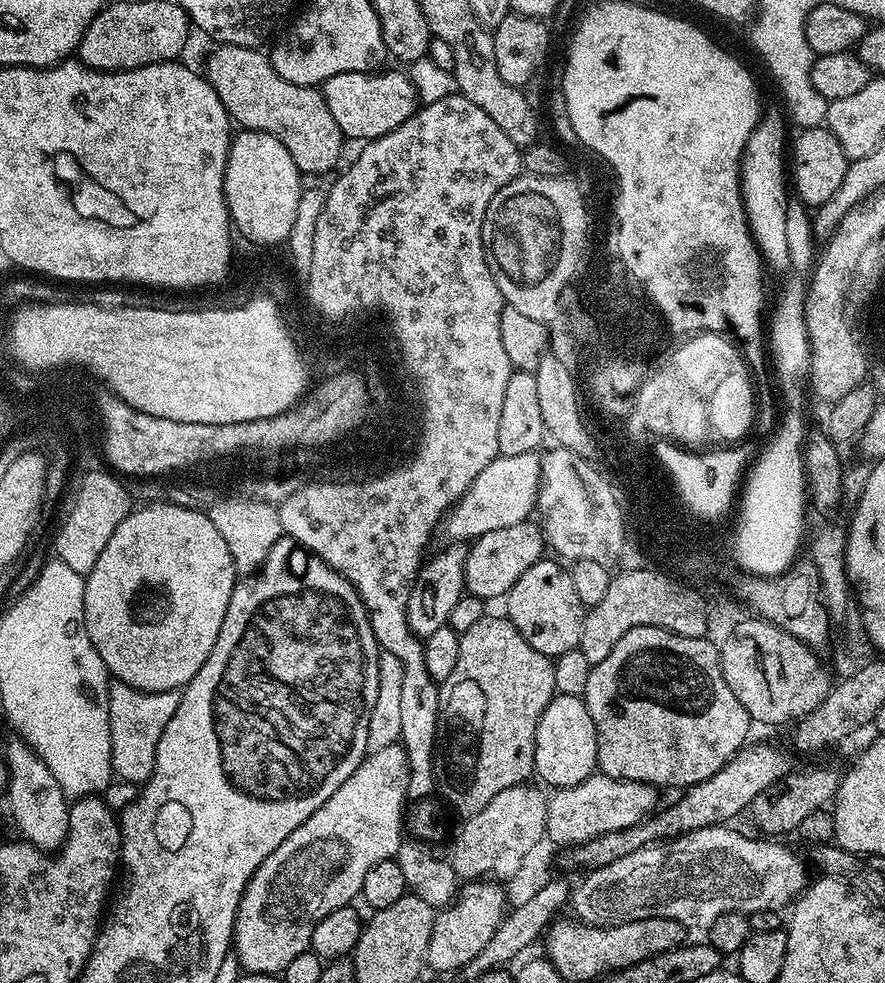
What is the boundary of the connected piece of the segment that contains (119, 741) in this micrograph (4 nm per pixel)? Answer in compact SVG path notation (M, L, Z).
M112 682L108 685L108 717L110 718L110 746L112 771L117 777L129 780L135 786L143 785L154 770L158 738L166 730L166 722L178 710L180 692L141 692L129 684Z

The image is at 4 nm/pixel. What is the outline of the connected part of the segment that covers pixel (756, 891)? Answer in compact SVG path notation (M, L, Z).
M717 826L714 828L703 828L697 832L688 832L685 836L678 836L674 840L667 842L657 842L647 848L638 850L634 854L630 854L626 858L618 858L618 862L610 862L601 868L591 869L587 873L588 876L579 885L575 885L574 891L570 897L571 907L576 907L575 915L579 917L583 923L591 924L594 928L612 928L615 924L625 924L626 922L634 922L635 920L654 920L661 916L667 920L673 920L679 924L683 924L685 929L700 928L706 930L714 922L714 918L720 918L722 914L727 912L742 912L749 914L754 911L774 911L784 910L789 907L807 889L810 883L810 876L804 873L804 864L784 845L784 842L777 842L772 838L759 838L760 840L751 840L748 836L743 836L740 832L735 832L732 826Z

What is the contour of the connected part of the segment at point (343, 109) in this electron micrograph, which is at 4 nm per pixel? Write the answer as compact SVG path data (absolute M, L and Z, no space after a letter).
M400 70L392 76L392 104L380 104L380 84L374 77L367 72L333 72L322 84L330 115L334 122L338 122L340 133L349 141L367 142L378 139L382 134L390 134L418 111L416 91L407 71Z

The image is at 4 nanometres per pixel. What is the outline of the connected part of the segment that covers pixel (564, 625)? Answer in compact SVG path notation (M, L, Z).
M548 559L534 562L534 566L514 582L506 597L506 615L514 626L518 626L518 634L522 634L538 654L555 658L566 654L566 650L579 648L586 609L574 590L571 571L563 563L555 564Z

